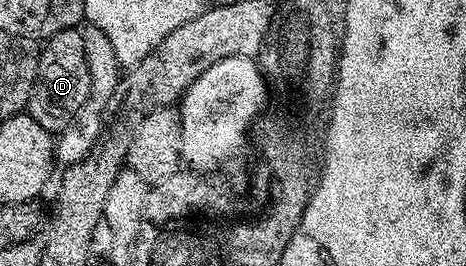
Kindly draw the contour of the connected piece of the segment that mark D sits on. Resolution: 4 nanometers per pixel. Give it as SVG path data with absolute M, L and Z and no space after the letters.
M81 28L60 31L56 35L45 38L38 55L38 74L36 83L32 87L28 112L40 127L44 127L51 135L57 135L67 129L74 121L74 116L84 107L90 94L90 76L88 75L88 59L84 55L84 39Z

